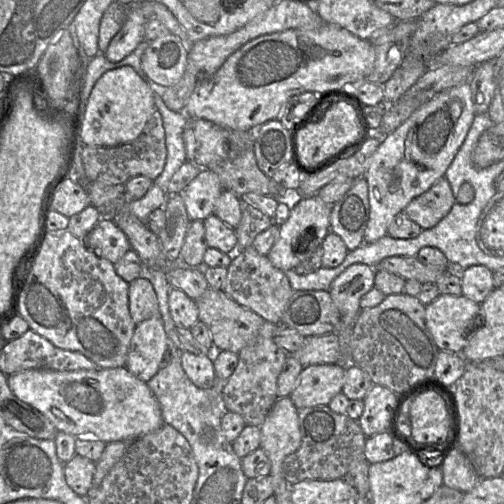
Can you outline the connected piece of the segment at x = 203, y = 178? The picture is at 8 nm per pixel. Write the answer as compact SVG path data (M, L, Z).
M201 169L198 175L180 193L190 220L201 220L213 214L215 203L222 191L218 175Z

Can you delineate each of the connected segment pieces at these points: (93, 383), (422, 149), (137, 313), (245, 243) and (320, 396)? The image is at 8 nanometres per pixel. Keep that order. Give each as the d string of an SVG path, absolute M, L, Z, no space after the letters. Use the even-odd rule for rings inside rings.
M126 367L77 371L29 369L9 375L7 384L18 399L39 410L57 431L76 438L95 438L105 444L114 441L131 442L156 431L164 424L160 405L147 383L135 377Z
M465 82L436 93L395 131L382 137L364 174L368 184L369 218L363 243L373 243L386 236L394 216L445 176L475 116L471 87Z
M138 277L128 285L129 313L136 324L159 314L155 290L147 278Z
M240 198L241 220L234 229L238 248L251 247L254 238L267 229L272 223L272 218L261 212L259 209Z
M343 364L310 365L301 371L289 397L298 410L318 405L328 405L335 395L342 392L345 379L346 366Z

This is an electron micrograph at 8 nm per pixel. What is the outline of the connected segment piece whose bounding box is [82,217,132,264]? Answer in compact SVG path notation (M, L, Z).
M104 217L100 218L82 241L98 257L113 264L132 248L123 231L112 220Z

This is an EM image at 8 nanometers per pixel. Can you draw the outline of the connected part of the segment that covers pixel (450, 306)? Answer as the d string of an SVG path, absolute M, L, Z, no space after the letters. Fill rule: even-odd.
M440 294L425 305L425 322L439 350L461 354L474 329L483 325L483 318L478 303L462 295Z

